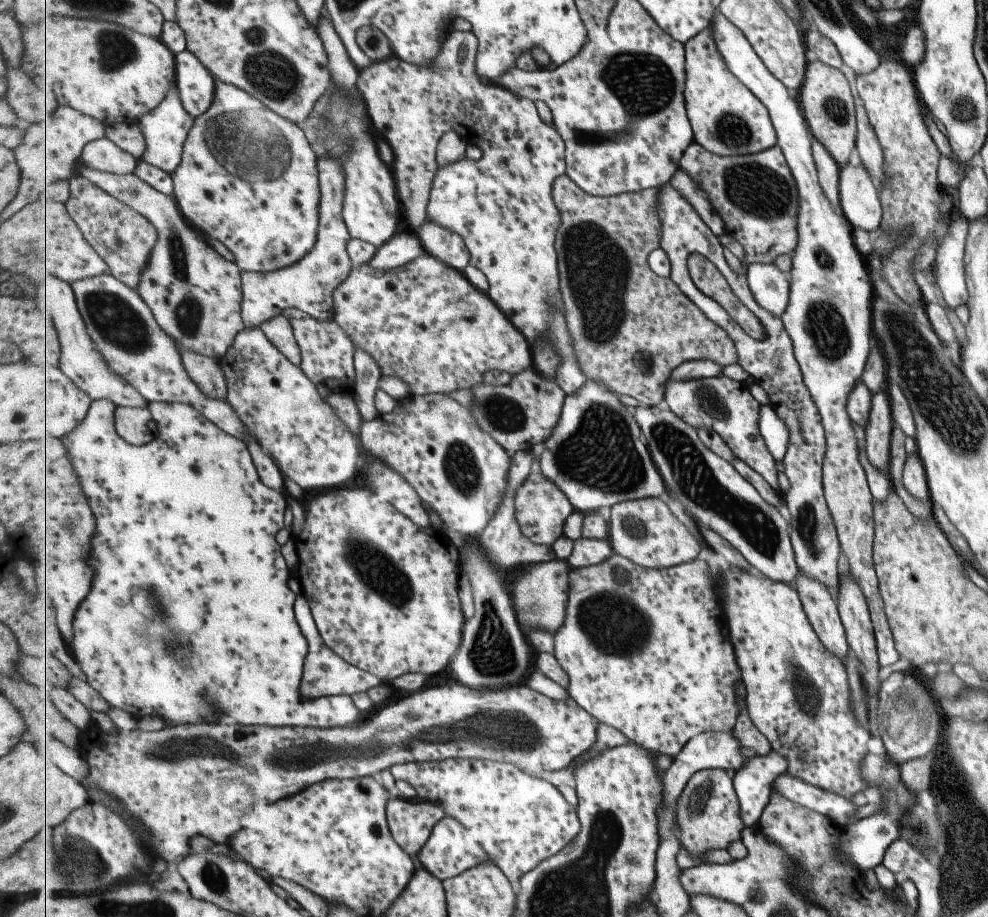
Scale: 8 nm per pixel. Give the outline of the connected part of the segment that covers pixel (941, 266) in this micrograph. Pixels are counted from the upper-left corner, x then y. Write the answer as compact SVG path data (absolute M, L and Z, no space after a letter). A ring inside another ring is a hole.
M957 218L949 221L947 234L943 236L933 262L933 274L937 292L950 309L965 305L967 289L963 272L963 250L968 224Z

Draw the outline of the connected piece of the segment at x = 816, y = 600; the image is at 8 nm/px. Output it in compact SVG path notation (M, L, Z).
M801 575L796 584L799 596L802 597L803 612L819 642L829 654L843 660L845 664L850 649L837 612L836 601L817 580L809 580L807 576Z

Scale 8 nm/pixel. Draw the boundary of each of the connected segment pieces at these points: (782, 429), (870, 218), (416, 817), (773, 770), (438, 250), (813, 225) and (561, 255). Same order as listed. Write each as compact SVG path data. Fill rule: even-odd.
M771 404L762 406L760 428L767 442L767 448L770 448L775 460L783 461L791 442L791 432L787 422L781 420L781 416Z
M847 162L838 168L838 206L855 228L873 232L879 228L883 210L877 196L876 183L865 170L867 168L863 168L861 162L857 166Z
M399 796L387 804L387 826L395 842L411 856L418 855L435 828L445 818L442 804L403 800Z
M777 750L767 756L749 759L739 772L734 772L734 786L742 805L742 818L747 827L756 827L770 804L777 778L788 772L789 760Z
M427 218L417 234L427 253L445 262L447 266L463 273L470 265L470 248L467 248L463 236L457 232L451 232L441 224L435 224L435 220Z
M720 10L711 20L715 42L726 60L727 68L742 80L759 100L770 109L770 115L778 131L778 145L786 153L791 172L794 173L800 196L798 214L799 242L794 250L791 268L790 303L782 319L794 340L794 353L802 366L803 384L810 392L814 404L822 416L823 428L827 428L827 460L823 460L823 492L827 492L827 508L835 516L839 544L842 544L842 565L853 576L855 584L866 596L867 610L874 634L877 664L891 666L897 662L893 637L883 610L883 601L877 590L877 577L871 558L873 544L873 520L866 471L859 464L857 442L849 426L845 402L853 386L859 382L869 356L871 334L871 301L874 290L868 272L853 248L847 222L835 216L829 200L819 188L817 171L811 154L811 142L803 120L802 105L786 84L767 68L754 45Z
M560 176L554 182L555 204L562 210L562 226L559 227L556 239L558 250L559 268L562 284L562 298L566 312L567 324L570 326L571 336L575 340L575 352L577 360L582 362L583 371L588 380L603 380L611 392L623 396L631 396L647 407L665 406L667 382L671 380L695 380L711 378L723 375L723 368L735 364L739 360L738 346L733 338L727 334L725 328L721 328L715 320L709 316L671 278L659 276L651 268L650 254L662 248L663 226L659 220L659 192L661 187L649 188L639 192L625 193L619 196L598 197L585 192L579 184L575 184L570 176Z

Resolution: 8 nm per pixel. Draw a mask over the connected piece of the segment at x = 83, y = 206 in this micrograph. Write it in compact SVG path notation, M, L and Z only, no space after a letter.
M79 174L70 180L70 197L65 206L71 218L85 233L91 246L110 265L110 273L129 288L137 290L142 282L143 271L150 263L151 252L159 242L159 229L155 228L142 213L129 208L123 201L117 200L99 188L99 185L93 184L87 177Z

